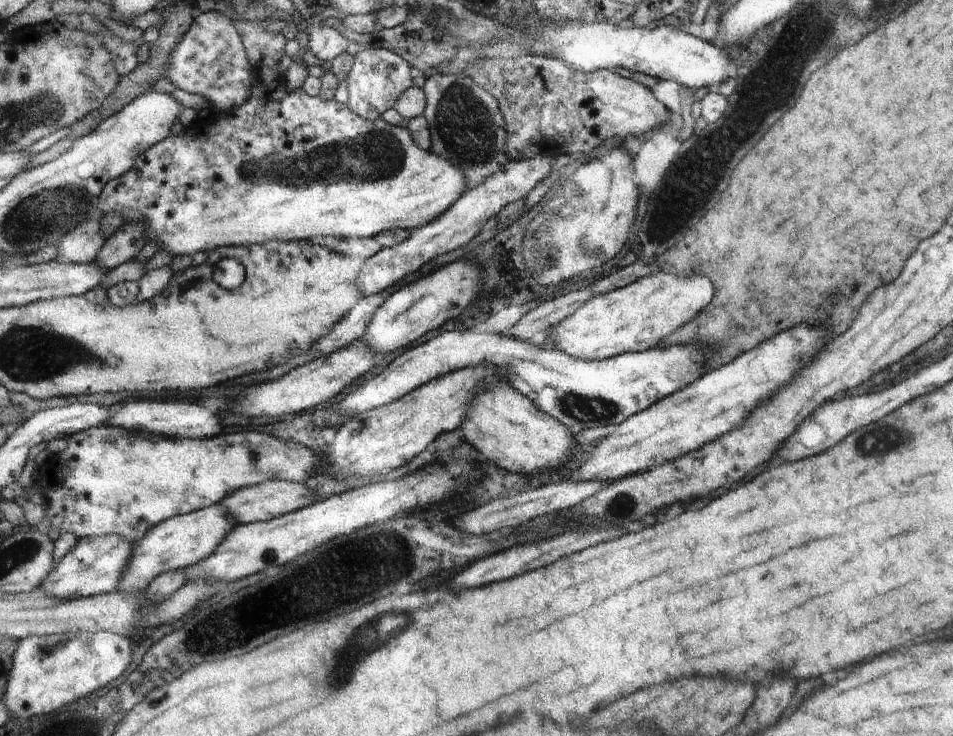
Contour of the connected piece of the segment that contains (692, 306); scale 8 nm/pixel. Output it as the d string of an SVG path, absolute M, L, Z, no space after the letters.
M657 269L625 287L596 294L553 327L550 337L556 349L590 361L645 351L660 346L674 331L694 320L712 296L714 288L708 276L676 276Z

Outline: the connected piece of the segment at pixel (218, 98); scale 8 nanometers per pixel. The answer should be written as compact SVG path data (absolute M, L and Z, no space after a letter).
M221 11L198 13L198 18L192 25L190 32L181 42L178 51L173 54L173 61L168 66L165 76L170 78L177 88L204 94L212 104L221 110L230 111L234 107L241 107L246 104L251 95L251 83L253 82L251 64L247 58L245 42L233 18L224 16Z

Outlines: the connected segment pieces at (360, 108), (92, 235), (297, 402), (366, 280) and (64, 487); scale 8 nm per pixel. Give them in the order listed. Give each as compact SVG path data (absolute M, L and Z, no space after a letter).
M360 48L347 77L349 108L366 119L381 118L382 114L395 105L398 97L412 87L411 66L395 52L388 49Z
M99 206L90 209L82 222L72 231L68 232L59 244L56 260L61 263L89 263L98 260L106 236L102 231L102 212Z
M360 340L349 347L342 347L332 354L321 355L306 365L297 366L289 373L277 380L267 381L259 385L244 388L242 396L237 397L237 409L246 416L284 416L284 414L298 414L304 410L314 409L318 404L328 402L338 392L342 392L348 384L352 384L356 378L366 374L374 368L374 351Z
M532 158L532 160L514 160L502 167L494 175L490 175L483 184L479 184L471 190L466 190L460 200L450 207L442 216L428 223L424 227L418 227L411 231L409 239L393 247L381 247L381 249L368 257L361 267L358 282L362 292L368 296L372 293L388 289L396 282L400 282L416 270L427 270L428 265L439 254L446 254L452 250L466 247L483 230L484 224L492 216L497 214L510 203L522 198L528 200L531 190L549 174L552 164L546 158Z
M112 424L92 427L72 435L63 451L45 453L34 482L47 501L44 516L60 534L72 532L79 539L85 539L122 533L133 542L138 542L169 518L222 503L243 488L253 487L267 480L282 479L303 485L316 484L317 482L310 480L316 480L318 470L322 468L318 464L327 464L326 457L317 455L310 447L256 431L187 439L135 431Z

